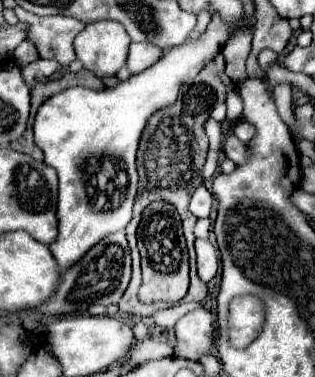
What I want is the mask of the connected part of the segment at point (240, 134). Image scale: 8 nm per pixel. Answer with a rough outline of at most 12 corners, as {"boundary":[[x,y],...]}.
{"boundary":[[245,120],[235,124],[233,132],[243,144],[255,136],[255,128]]}

